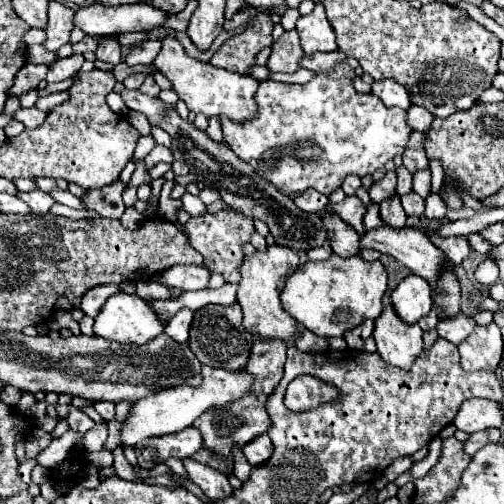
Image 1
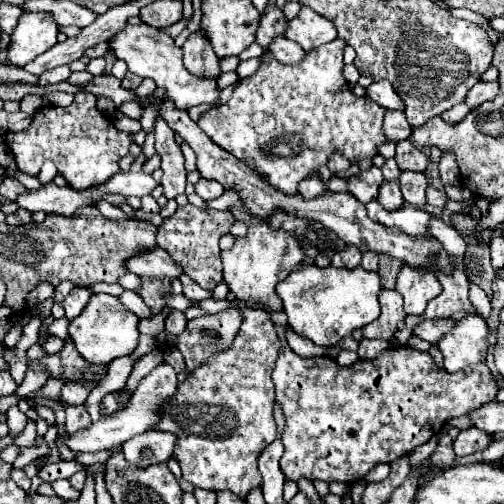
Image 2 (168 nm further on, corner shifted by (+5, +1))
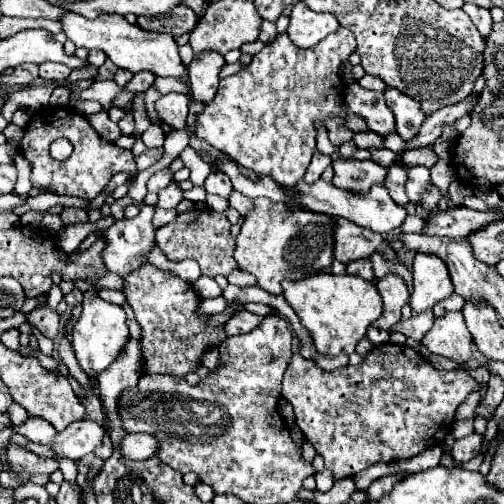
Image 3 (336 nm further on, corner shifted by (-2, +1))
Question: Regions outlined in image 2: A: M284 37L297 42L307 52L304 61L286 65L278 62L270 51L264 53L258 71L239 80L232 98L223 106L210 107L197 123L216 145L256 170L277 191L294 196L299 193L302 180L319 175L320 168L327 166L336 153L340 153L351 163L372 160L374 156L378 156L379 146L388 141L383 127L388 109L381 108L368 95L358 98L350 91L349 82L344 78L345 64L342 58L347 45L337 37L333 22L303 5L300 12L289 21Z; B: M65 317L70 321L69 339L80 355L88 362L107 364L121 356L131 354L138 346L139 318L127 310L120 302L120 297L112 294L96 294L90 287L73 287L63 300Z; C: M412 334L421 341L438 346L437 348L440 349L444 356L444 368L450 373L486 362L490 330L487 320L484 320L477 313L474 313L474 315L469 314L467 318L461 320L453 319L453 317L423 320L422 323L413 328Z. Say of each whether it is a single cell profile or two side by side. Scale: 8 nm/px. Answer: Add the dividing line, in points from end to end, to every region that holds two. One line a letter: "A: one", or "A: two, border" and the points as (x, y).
A: two, border (336, 37), (330, 42), (322, 43), (307, 52)
B: two, border (94, 292), (81, 312), (71, 321)
C: two, border (457, 320), (453, 328), (435, 344)

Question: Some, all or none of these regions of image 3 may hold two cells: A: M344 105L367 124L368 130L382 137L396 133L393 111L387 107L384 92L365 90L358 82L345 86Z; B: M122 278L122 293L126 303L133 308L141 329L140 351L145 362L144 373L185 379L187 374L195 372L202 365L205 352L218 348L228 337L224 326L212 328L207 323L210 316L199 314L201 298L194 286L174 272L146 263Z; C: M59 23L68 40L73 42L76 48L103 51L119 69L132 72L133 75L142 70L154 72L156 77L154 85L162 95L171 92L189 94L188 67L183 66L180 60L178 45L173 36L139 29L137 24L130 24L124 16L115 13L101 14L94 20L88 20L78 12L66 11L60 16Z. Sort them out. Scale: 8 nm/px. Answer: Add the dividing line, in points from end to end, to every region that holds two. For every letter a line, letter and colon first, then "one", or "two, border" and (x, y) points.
A: one
B: one
C: two, border (156, 77), (168, 75), (187, 77)

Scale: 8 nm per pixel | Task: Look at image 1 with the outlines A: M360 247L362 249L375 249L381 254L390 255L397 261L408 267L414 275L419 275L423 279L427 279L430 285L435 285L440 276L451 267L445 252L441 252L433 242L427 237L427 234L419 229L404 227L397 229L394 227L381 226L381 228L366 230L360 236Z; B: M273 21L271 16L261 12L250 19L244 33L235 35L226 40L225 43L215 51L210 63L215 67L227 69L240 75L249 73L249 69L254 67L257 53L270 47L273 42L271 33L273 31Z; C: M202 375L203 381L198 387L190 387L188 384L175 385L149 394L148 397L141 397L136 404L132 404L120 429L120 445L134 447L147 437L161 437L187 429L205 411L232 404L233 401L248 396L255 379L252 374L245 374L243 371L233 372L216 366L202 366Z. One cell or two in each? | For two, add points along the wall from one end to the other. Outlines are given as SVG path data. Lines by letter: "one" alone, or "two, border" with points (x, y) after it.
A: one
B: one
C: one

